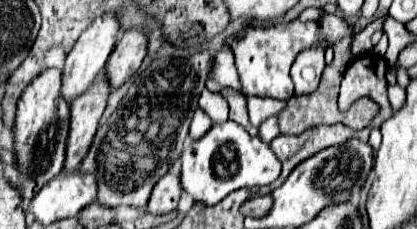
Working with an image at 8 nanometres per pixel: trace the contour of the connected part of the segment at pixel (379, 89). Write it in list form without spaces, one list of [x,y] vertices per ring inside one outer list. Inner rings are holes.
[[[357,57],[349,69],[345,71],[345,77],[341,81],[341,93],[339,93],[339,109],[345,113],[359,97],[373,97],[375,103],[381,105],[381,113],[373,119],[371,127],[379,127],[385,119],[389,119],[395,111],[389,105],[387,99],[387,63],[383,57]]]

